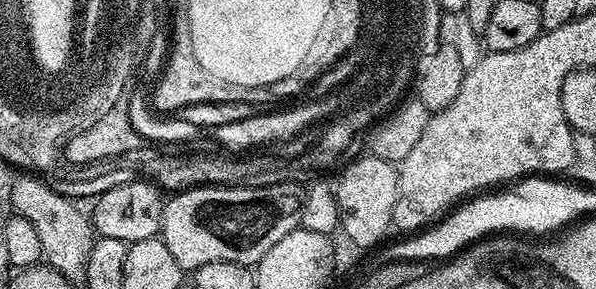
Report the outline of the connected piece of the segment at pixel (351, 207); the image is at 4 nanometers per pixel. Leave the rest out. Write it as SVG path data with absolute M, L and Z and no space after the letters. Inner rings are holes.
M365 154L345 166L340 181L335 181L334 187L340 211L339 231L344 231L349 242L357 244L357 249L375 249L379 245L376 243L392 228L394 202L398 198L397 165L393 161Z

